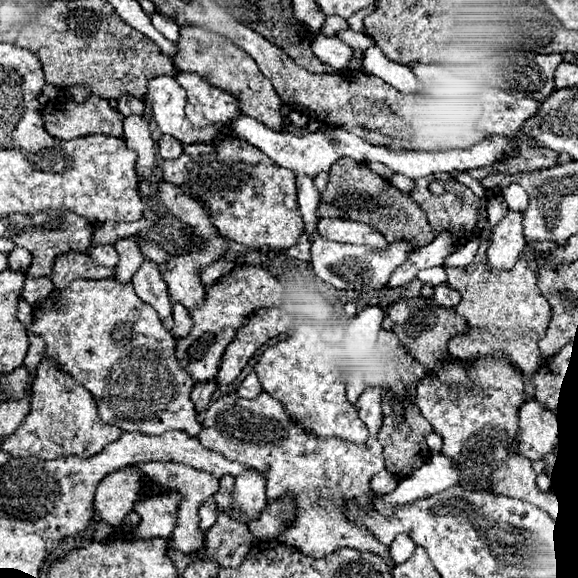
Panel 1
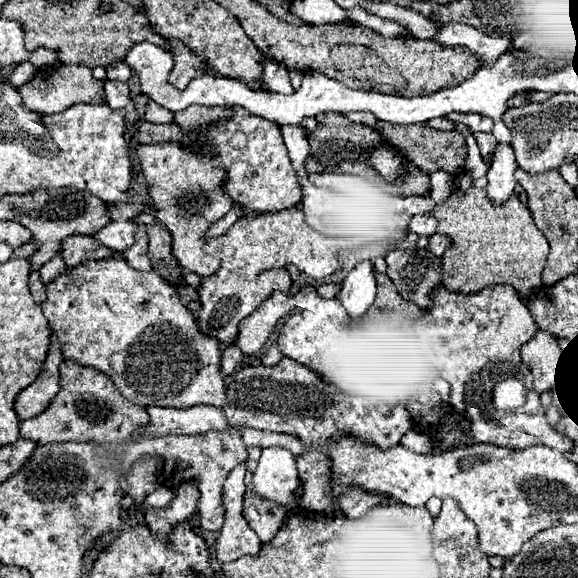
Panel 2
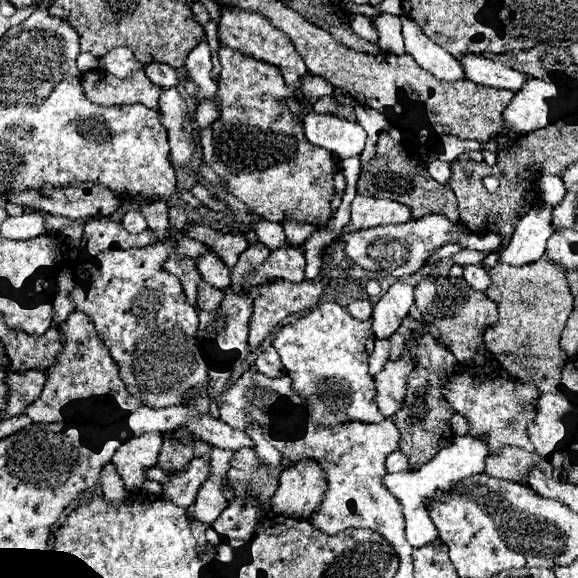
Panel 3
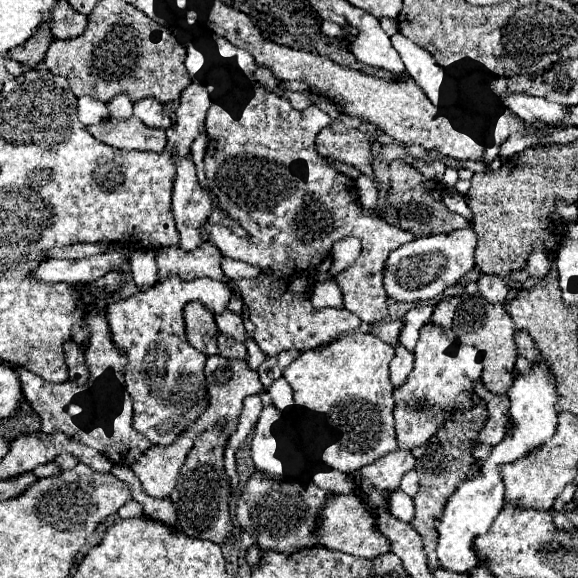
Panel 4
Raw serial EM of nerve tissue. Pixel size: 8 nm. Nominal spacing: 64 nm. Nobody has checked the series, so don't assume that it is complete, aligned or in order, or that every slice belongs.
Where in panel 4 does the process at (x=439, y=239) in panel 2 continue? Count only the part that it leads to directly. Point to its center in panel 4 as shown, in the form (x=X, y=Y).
(x=493, y=289)

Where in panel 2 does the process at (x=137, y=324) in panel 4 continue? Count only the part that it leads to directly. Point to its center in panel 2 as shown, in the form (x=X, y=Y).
(x=128, y=323)

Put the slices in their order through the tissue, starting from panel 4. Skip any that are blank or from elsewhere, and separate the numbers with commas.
4, 3, 1, 2

